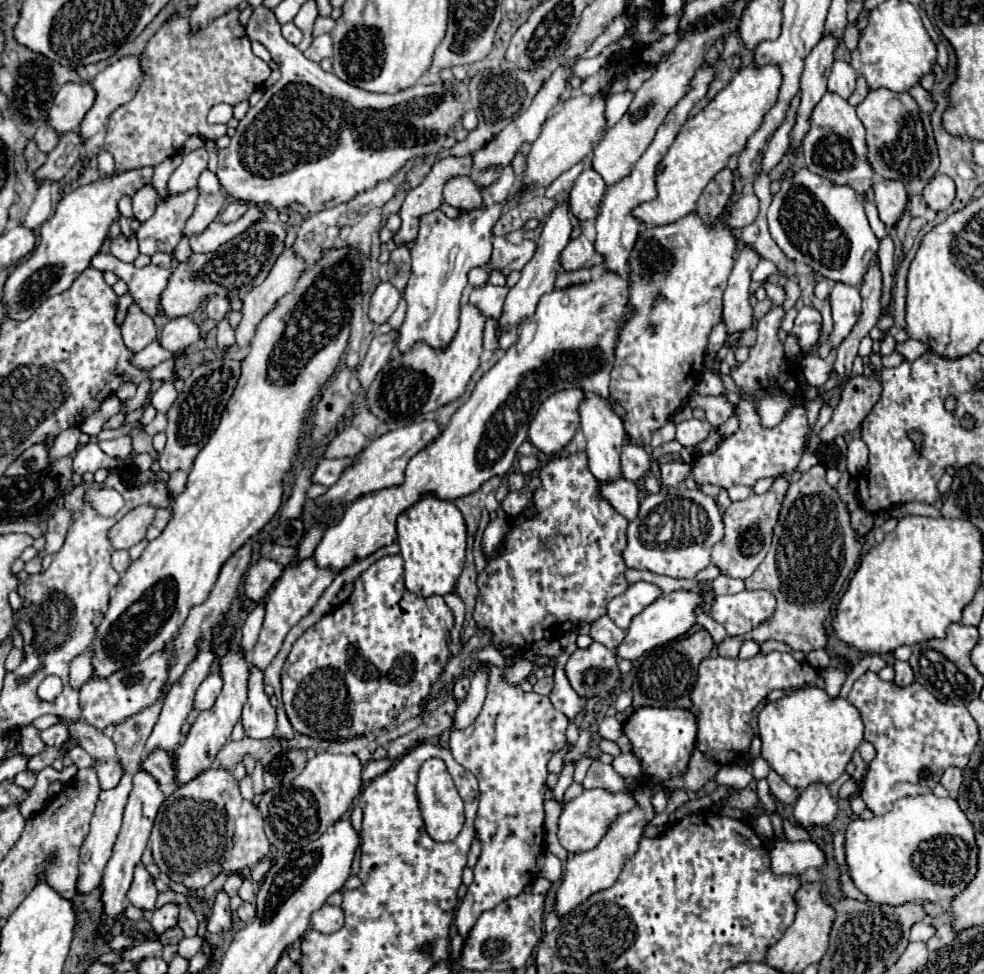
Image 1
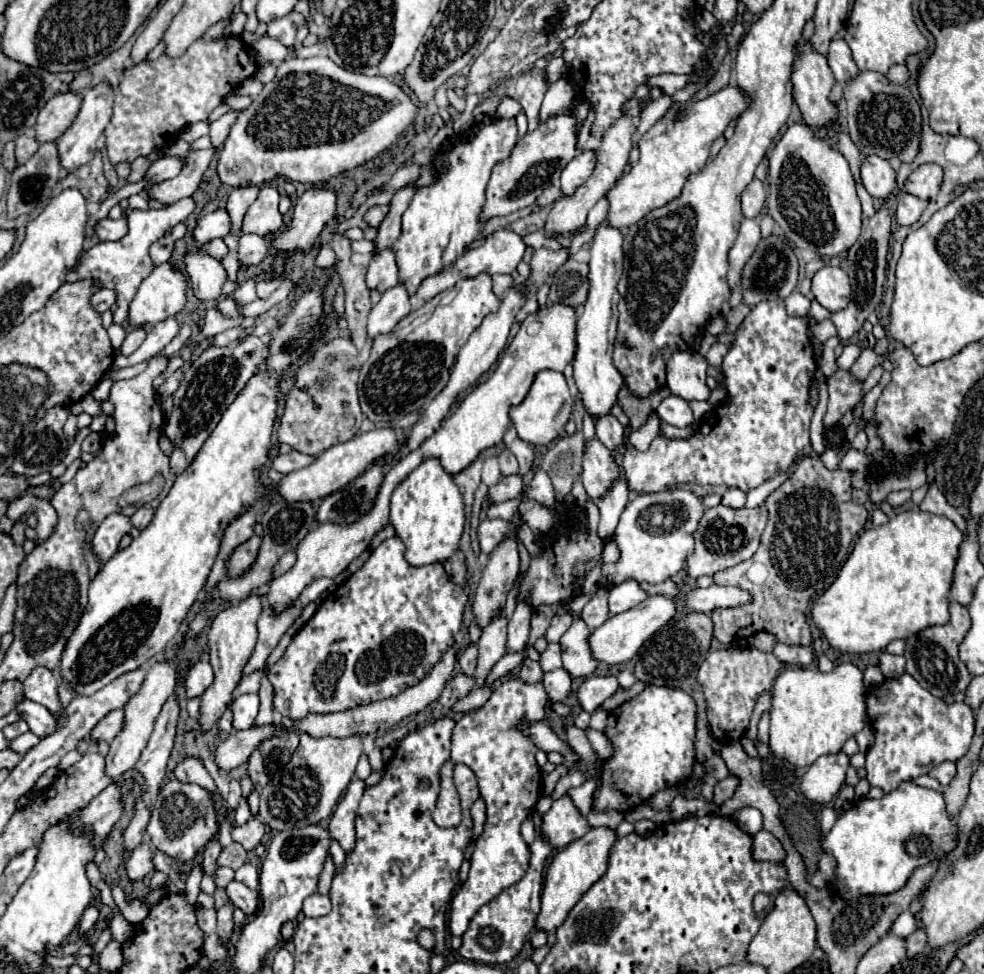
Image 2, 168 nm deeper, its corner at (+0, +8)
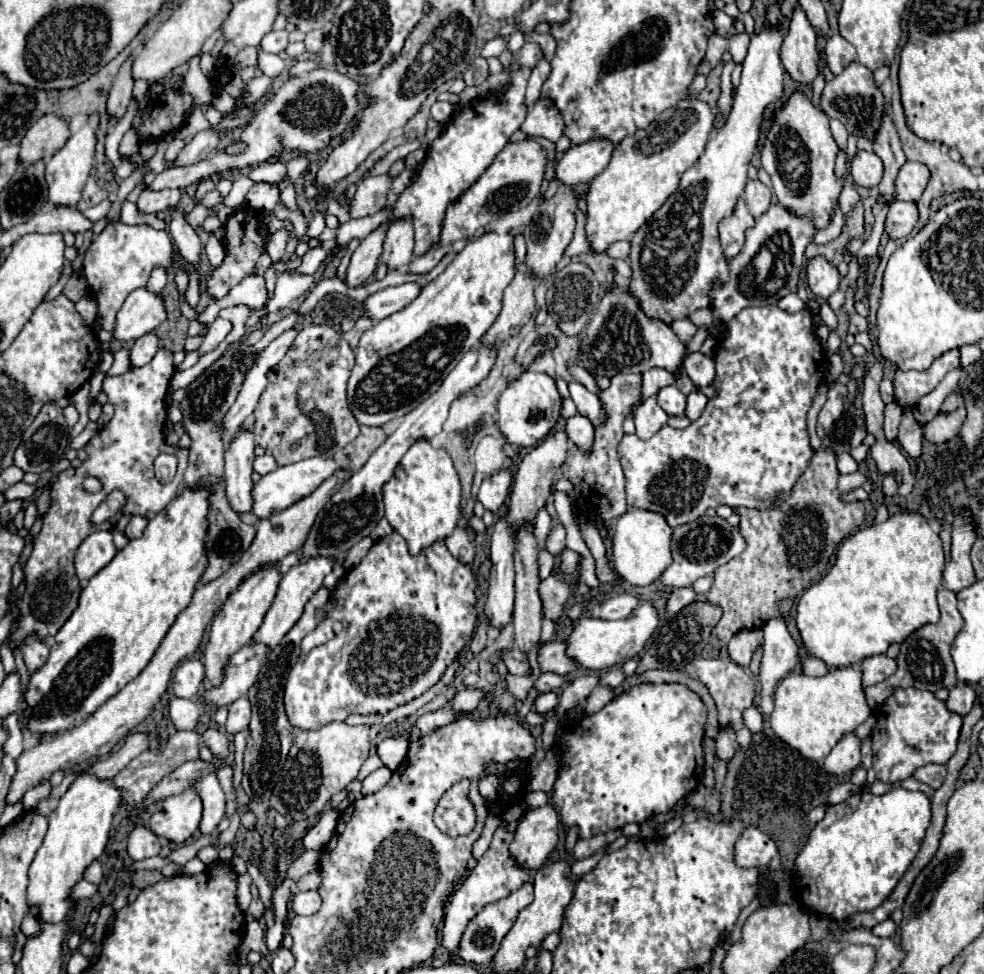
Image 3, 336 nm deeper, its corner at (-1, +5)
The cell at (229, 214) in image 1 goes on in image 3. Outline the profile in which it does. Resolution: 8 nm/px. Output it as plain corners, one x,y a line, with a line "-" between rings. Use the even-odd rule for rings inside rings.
260,182
254,188
250,188
250,192
246,194
246,202
252,210
272,210
280,202
280,194
276,186

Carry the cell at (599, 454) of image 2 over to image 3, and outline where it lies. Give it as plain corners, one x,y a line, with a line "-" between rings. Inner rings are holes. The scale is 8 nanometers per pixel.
580,414
570,418
568,424
566,424
566,434
580,448
580,452
588,454
592,450
592,444
594,444
594,426
588,422
588,418
584,418

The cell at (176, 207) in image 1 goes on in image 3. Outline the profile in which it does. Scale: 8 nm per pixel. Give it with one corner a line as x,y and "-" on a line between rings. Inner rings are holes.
122,222
108,224
106,230
90,244
88,254
84,258
84,274
92,288
92,294
98,302
98,312
104,318
102,328
112,332
116,324
116,312
124,304
126,296
146,286
148,274
152,272
154,264
170,268
172,266
172,252
174,246
170,238
158,238
158,232
146,224
142,226
128,226

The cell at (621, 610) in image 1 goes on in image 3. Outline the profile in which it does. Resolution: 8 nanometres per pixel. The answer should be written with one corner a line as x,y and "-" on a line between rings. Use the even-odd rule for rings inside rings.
620,592
614,594
612,598
608,598
606,602
600,604
598,616
602,620
618,620
618,618
628,618
628,614
632,614
632,610
638,606
638,598
628,594
628,592

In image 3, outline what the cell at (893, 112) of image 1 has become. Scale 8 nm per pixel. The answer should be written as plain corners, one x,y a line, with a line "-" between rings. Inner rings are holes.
852,62
850,66
844,68
844,72
840,76
836,76
832,82
828,82
824,86
822,110
826,112
826,116
838,118
846,126
846,130
850,134
854,134
856,138
866,138
868,142
874,142
880,132
882,118
888,110
888,100
880,92
880,88
876,86
872,72
866,66

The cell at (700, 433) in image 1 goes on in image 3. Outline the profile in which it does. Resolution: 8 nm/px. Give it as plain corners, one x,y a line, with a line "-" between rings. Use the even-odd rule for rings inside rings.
672,384
666,386
658,392
658,406
668,414
668,416
686,416
686,396

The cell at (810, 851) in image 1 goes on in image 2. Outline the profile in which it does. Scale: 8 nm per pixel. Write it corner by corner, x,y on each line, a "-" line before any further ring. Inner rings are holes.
761,829
753,835
751,853
753,853
755,861
777,861
779,863
785,859
785,851
783,851
781,843
765,829

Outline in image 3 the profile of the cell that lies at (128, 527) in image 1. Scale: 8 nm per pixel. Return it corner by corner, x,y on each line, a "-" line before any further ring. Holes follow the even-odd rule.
110,530
92,532
78,548
76,554
76,576
80,582
88,582
94,574
98,574
110,560
116,556
116,546

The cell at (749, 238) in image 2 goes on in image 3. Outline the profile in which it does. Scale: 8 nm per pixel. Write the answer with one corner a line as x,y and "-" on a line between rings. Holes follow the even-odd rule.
740,200
736,214
732,214
732,218
726,218
724,222
720,222
720,242
722,242
726,258
736,258
740,254
744,240
746,240
746,230
750,230
754,224
756,222
750,216
750,212
746,210
746,204

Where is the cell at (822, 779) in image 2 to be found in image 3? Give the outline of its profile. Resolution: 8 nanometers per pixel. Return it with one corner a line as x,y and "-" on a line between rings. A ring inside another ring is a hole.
846,734
830,752
830,756
824,760
826,774
842,776
852,774
860,766
860,740
852,734

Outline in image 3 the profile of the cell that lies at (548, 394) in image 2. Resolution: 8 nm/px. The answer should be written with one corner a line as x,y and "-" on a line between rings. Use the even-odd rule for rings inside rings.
526,370
516,380
512,380
498,398
498,424
502,434
510,444
532,448
554,428
562,412
562,396
556,382
548,374

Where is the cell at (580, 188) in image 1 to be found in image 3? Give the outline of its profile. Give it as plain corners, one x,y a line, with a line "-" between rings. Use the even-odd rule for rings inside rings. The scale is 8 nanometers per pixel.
584,142
580,146
570,146
556,166
560,182
570,186
592,182
592,178
608,166
612,150
614,146
610,142

